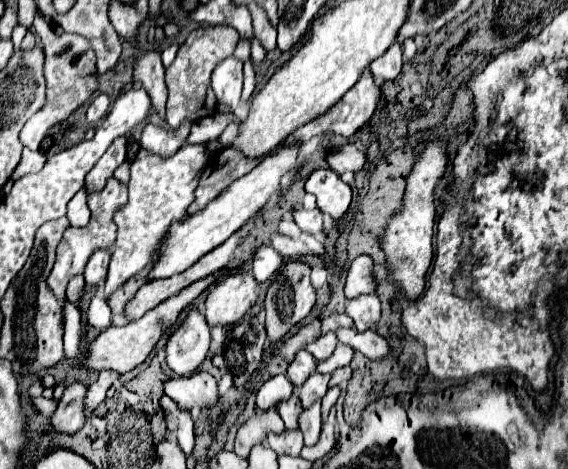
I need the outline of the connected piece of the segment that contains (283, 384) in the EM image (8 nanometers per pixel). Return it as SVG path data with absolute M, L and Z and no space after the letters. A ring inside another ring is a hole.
M275 375L267 383L263 383L263 387L257 391L257 409L261 411L275 409L275 403L279 399L289 399L293 391L295 391L295 385L289 383L285 375Z

